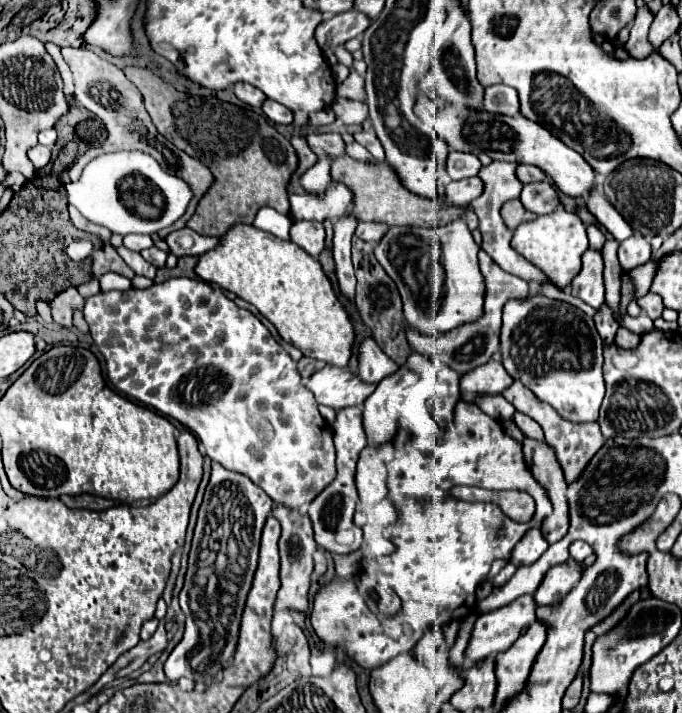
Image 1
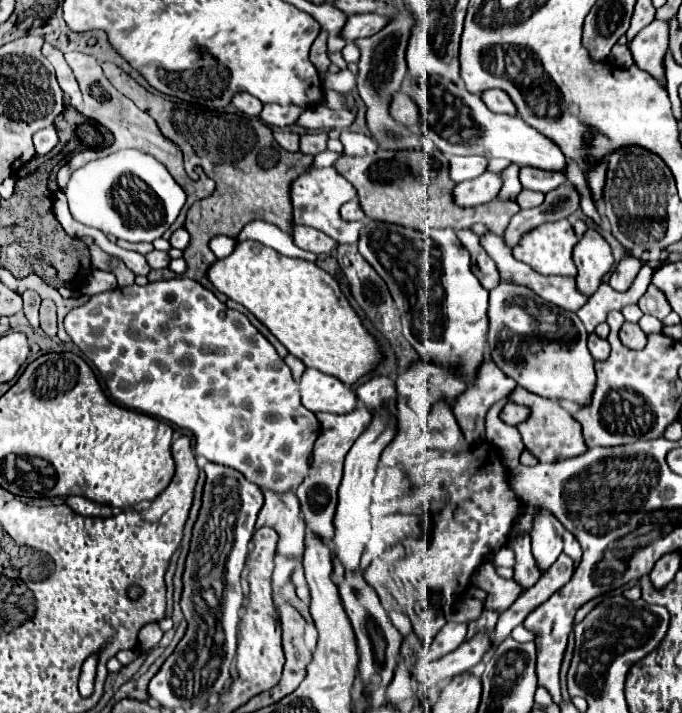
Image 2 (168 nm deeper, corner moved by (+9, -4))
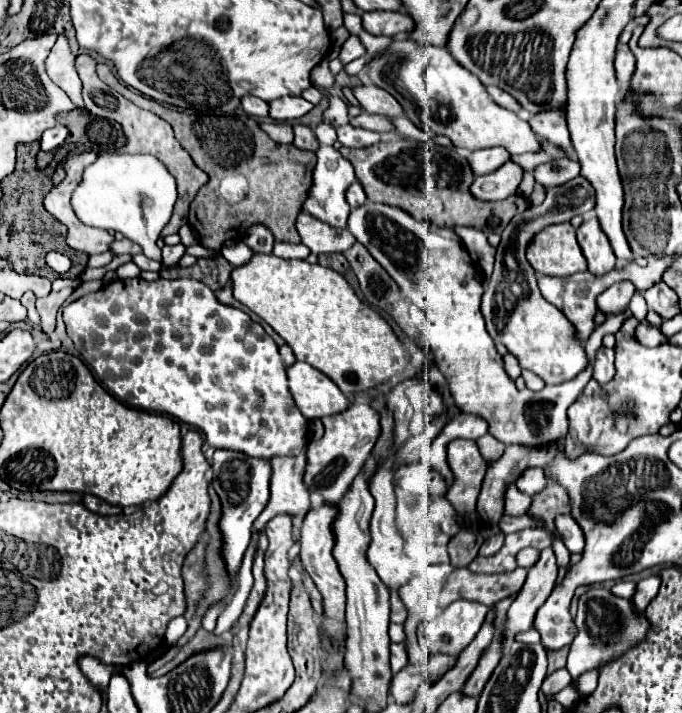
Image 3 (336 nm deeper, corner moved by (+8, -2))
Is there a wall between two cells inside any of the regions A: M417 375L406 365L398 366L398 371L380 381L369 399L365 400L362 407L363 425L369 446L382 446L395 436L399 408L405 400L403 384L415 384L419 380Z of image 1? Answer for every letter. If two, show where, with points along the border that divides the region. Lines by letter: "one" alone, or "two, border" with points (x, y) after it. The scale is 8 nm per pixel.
A: one

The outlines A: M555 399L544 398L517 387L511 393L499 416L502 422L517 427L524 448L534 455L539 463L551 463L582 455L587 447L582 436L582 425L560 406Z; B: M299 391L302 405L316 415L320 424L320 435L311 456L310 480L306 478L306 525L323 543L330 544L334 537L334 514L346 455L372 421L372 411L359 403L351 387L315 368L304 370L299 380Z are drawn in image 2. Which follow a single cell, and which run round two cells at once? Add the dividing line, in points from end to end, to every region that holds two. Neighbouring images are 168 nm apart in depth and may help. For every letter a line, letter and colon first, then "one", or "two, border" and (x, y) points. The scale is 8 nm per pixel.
A: two, border (508, 400), (525, 404), (530, 409), (530, 414), (517, 427)
B: two, border (360, 404), (346, 413), (319, 412), (314, 414)

